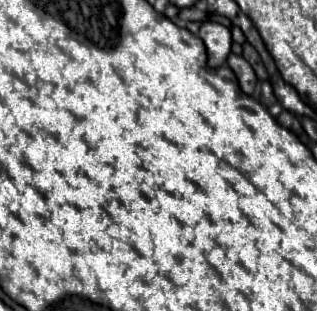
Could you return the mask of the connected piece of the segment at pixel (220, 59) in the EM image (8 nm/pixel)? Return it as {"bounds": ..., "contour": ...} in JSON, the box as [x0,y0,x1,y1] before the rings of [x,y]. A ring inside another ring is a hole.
{"bounds":[198,21,232,67],"contour":[[[204,21],[200,25],[198,37],[204,41],[206,51],[208,51],[208,65],[210,67],[220,67],[226,63],[232,47],[232,35],[230,29],[220,25],[220,23],[210,23]]]}

